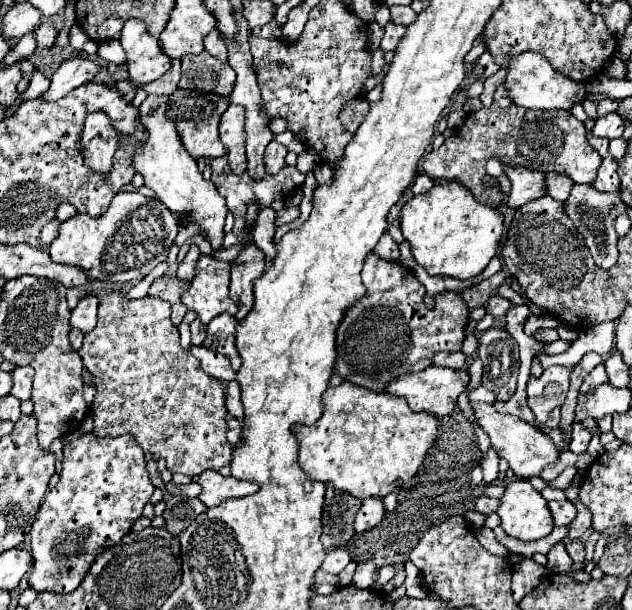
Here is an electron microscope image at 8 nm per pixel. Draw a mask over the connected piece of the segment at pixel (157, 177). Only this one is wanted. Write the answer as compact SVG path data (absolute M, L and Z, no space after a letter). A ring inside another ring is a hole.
M146 97L144 103L140 105L138 123L144 127L148 137L134 145L132 167L136 169L136 173L140 173L144 177L146 187L150 187L156 193L156 197L176 217L188 215L190 219L194 219L194 223L198 223L202 227L206 237L210 237L212 249L220 249L222 239L224 239L224 231L222 231L224 217L228 213L226 201L216 191L214 183L206 181L202 177L202 173L196 167L196 159L190 157L188 151L184 149L180 135L176 131L176 125L166 117L168 103L170 103L168 97Z

